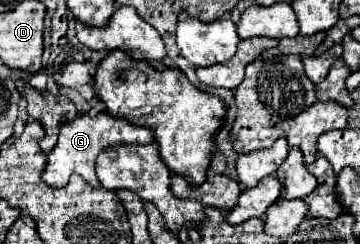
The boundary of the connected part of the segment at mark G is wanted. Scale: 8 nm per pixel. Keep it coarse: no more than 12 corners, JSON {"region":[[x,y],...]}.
{"region":[[106,112],[60,126],[42,180],[54,188],[80,174],[98,186],[94,160],[154,134]]}

